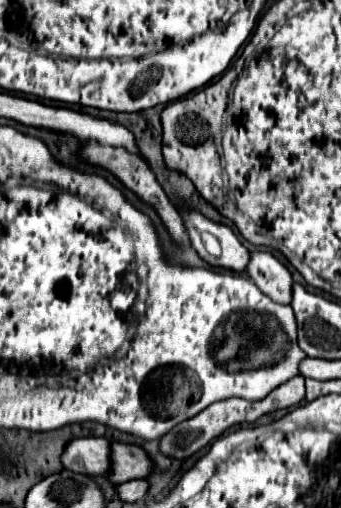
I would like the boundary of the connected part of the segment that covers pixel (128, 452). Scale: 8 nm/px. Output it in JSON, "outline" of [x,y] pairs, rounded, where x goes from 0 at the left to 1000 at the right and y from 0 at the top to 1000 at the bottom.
{"outline":[[[331,870],[326,874],[326,921],[314,941],[331,953],[361,953],[396,941],[431,941],[443,929],[443,906],[408,878]]]}

